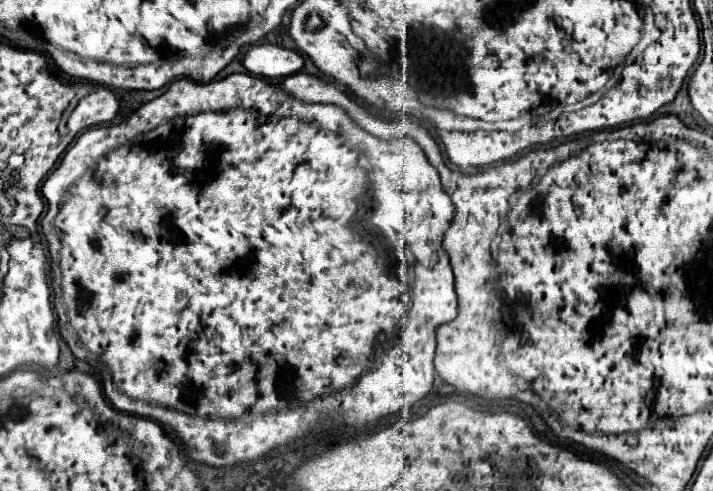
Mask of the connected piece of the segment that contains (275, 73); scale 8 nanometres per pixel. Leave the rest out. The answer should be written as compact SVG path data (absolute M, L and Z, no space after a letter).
M256 44L250 46L244 54L242 66L254 74L264 78L284 78L294 72L300 72L304 60L296 50L286 50L272 44Z

